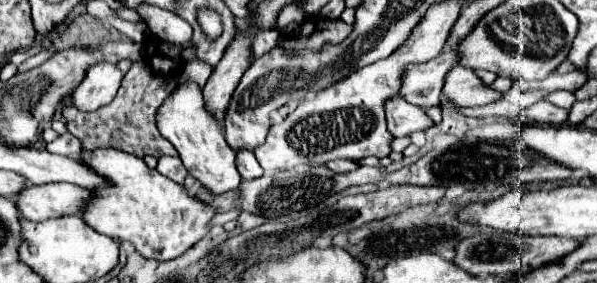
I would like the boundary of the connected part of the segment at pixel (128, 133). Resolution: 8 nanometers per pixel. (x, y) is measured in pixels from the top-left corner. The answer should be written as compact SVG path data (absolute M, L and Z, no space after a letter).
M135 61L133 67L127 71L123 85L121 85L119 93L115 95L115 99L109 105L99 107L97 111L85 113L85 111L79 111L71 101L65 101L63 117L65 117L67 131L81 141L83 151L113 147L113 149L121 149L121 151L127 151L137 157L177 155L175 147L157 131L157 125L155 125L157 109L167 99L171 89L175 89L177 81L169 79L169 77L161 77L161 75L157 77L151 73L153 71L145 61Z

